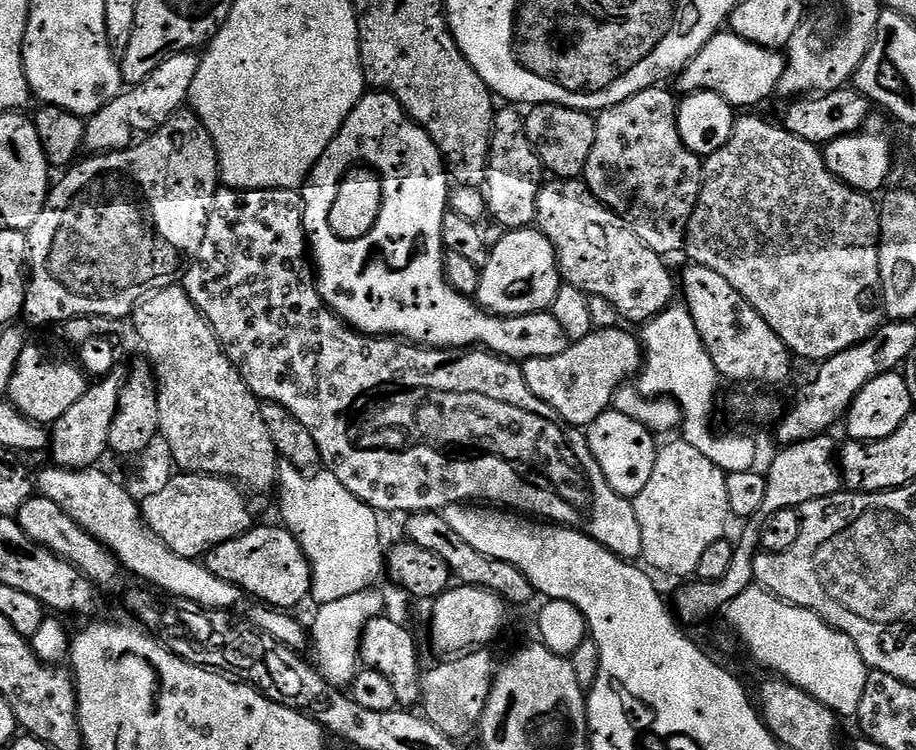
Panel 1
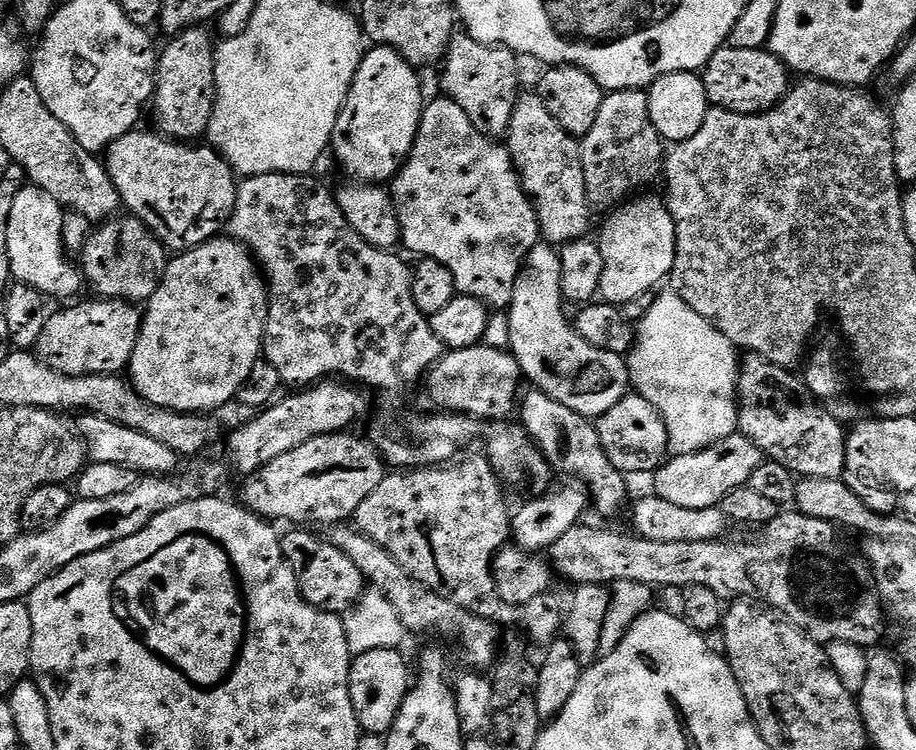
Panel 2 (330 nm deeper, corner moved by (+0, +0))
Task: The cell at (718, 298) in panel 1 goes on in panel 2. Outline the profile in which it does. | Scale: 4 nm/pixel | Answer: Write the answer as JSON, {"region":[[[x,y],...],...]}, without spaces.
{"region":[[[757,352],[747,353],[739,361],[736,377],[739,435],[750,438],[767,459],[786,466],[786,470],[796,473],[797,477],[841,479],[846,462],[845,425],[794,373],[762,358]]]}

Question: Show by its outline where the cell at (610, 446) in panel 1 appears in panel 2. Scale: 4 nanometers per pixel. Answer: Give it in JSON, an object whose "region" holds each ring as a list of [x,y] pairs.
{"region":[[[629,394],[621,398],[618,406],[610,406],[606,414],[602,414],[595,421],[598,434],[602,438],[602,446],[606,450],[606,458],[618,466],[618,470],[625,474],[632,472],[655,473],[669,455],[668,431],[664,419],[646,402],[646,398]]]}

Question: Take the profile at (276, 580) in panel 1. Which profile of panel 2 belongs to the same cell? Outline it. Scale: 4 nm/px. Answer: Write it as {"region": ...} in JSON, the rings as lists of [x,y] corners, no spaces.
{"region":[[[288,530],[280,538],[282,554],[286,562],[290,562],[290,570],[294,570],[294,578],[300,587],[304,600],[324,612],[343,614],[349,612],[359,602],[366,591],[366,581],[362,570],[342,554],[327,539],[311,536],[308,530]]]}

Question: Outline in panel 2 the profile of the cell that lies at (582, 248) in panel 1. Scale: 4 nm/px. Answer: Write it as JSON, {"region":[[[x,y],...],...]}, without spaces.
{"region":[[[525,91],[516,100],[514,106],[514,114],[510,118],[510,126],[508,127],[508,134],[506,137],[506,147],[512,156],[512,164],[516,171],[520,174],[520,185],[524,187],[524,192],[532,199],[532,205],[536,211],[536,217],[540,223],[541,237],[547,243],[553,246],[563,246],[569,244],[571,240],[582,240],[589,235],[588,232],[588,212],[590,213],[590,205],[588,203],[588,195],[586,194],[586,174],[582,170],[582,158],[580,157],[580,140],[577,137],[566,134],[566,130],[562,130],[562,126],[558,126],[558,121],[550,114],[550,110],[546,110],[546,106],[542,106],[542,98],[537,96],[535,91]]]}

